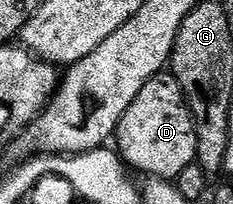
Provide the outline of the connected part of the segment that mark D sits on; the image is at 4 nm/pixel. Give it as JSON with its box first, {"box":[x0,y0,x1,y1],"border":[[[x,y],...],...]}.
{"box":[113,71,197,179],"border":[[[170,71],[157,74],[141,87],[137,99],[129,103],[129,111],[121,115],[113,141],[124,166],[151,177],[174,179],[185,171],[185,167],[196,164],[197,139],[193,119],[181,83],[177,83]]]}

